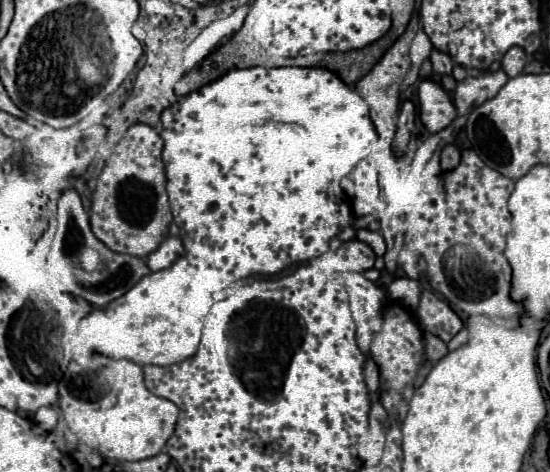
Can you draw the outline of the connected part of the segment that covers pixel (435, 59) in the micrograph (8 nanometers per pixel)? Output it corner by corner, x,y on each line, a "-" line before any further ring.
432,51
430,55
430,61
432,61
432,67
438,75
452,75
452,57
446,55
446,53
440,53
440,51

